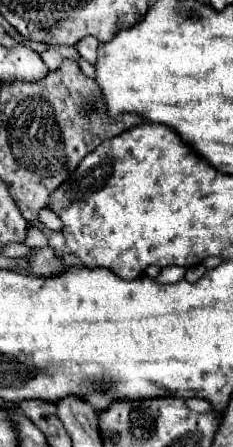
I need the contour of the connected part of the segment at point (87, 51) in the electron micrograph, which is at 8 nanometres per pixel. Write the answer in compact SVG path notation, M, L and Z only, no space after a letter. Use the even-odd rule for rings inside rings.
M84 37L78 45L76 45L76 49L80 51L80 55L88 61L88 63L96 63L96 57L98 57L98 45L100 45L100 41L96 41L94 37Z

